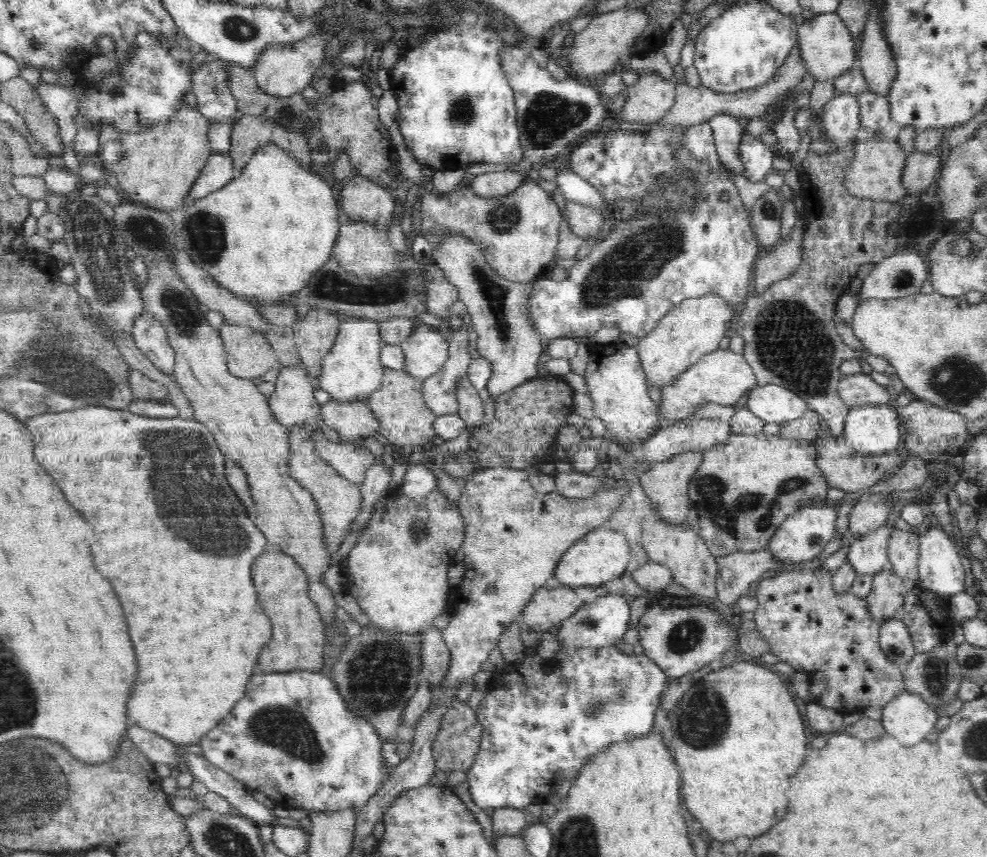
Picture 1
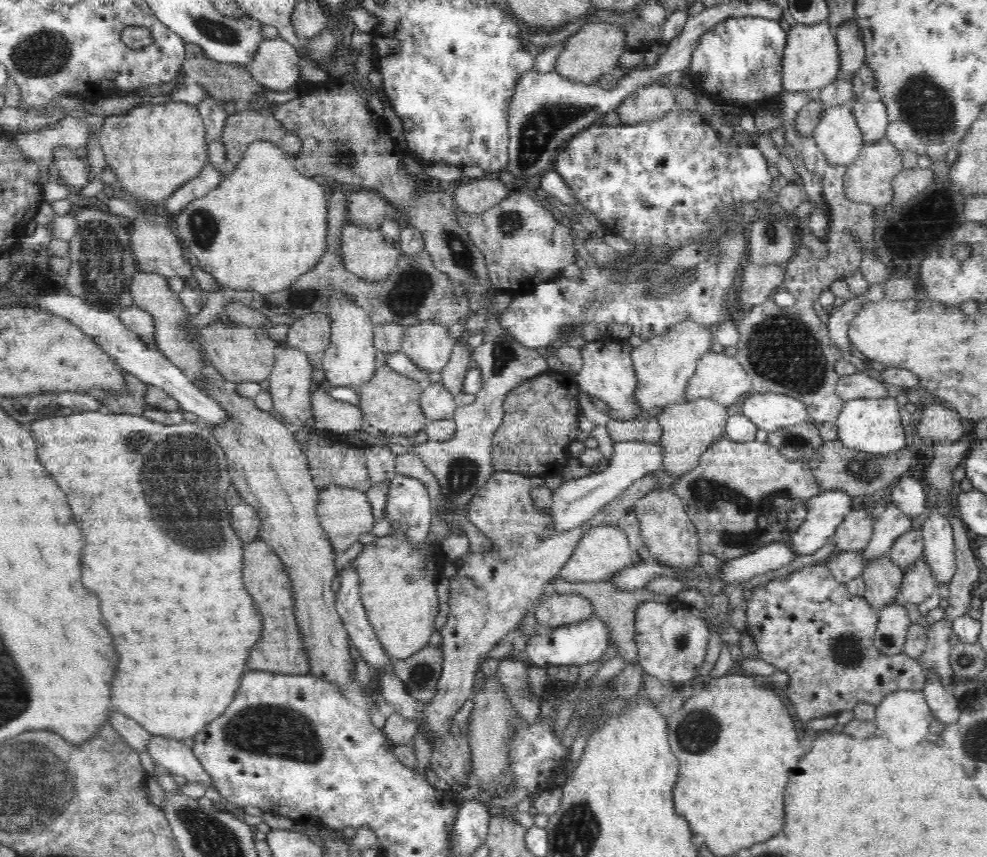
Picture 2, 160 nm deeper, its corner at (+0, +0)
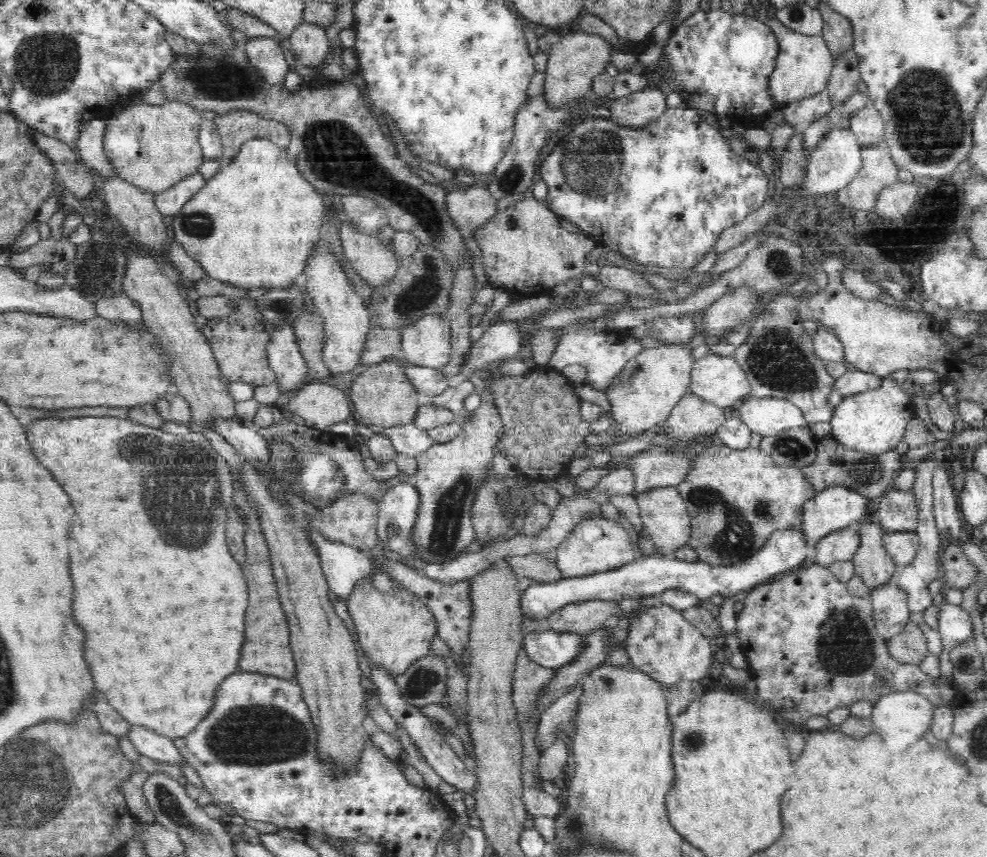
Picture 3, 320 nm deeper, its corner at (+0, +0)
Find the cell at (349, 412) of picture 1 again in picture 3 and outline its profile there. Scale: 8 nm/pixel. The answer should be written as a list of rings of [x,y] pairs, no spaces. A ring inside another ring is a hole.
[[[308,381],[279,405],[288,417],[295,414],[303,418],[307,429],[325,429],[350,416],[349,400],[342,388]]]

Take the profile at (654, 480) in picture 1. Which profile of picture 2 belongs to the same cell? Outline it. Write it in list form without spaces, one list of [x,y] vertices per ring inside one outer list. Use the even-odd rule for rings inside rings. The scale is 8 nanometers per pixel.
[[[697,399],[670,405],[656,416],[656,422],[662,427],[659,440],[663,456],[660,469],[663,474],[662,487],[670,487],[673,490],[675,483],[672,482],[676,482],[697,466],[701,454],[724,432],[728,417],[727,408],[711,399]]]

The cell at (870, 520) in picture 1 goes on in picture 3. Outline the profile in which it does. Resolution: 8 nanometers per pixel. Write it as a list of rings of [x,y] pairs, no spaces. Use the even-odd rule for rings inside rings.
[[[850,526],[831,532],[814,544],[816,556],[809,563],[829,567],[835,562],[851,561],[860,543],[860,532],[856,534]]]

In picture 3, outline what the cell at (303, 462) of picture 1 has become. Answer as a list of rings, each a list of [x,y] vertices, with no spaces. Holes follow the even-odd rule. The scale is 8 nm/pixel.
[[[364,492],[348,493],[338,497],[330,504],[322,506],[321,523],[317,526],[318,531],[326,539],[342,543],[360,551],[379,546],[380,540],[377,533],[378,507],[377,503],[368,499]]]

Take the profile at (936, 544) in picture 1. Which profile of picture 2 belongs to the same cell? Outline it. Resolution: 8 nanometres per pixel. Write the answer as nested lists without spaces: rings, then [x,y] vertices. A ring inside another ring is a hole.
[[[940,509],[927,510],[922,526],[924,537],[924,559],[932,567],[936,586],[940,582],[950,582],[956,572],[954,529],[948,517]]]

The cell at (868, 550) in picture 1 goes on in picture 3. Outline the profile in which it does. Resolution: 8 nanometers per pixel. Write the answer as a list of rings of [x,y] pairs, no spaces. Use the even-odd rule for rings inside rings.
[[[891,488],[883,494],[876,510],[882,534],[914,531],[918,524],[917,504],[916,495],[912,491]]]

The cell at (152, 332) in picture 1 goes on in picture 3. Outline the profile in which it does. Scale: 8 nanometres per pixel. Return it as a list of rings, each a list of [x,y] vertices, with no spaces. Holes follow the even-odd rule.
[[[124,293],[115,297],[99,298],[94,302],[94,306],[98,317],[122,321],[130,327],[144,327],[141,321],[141,308]]]

